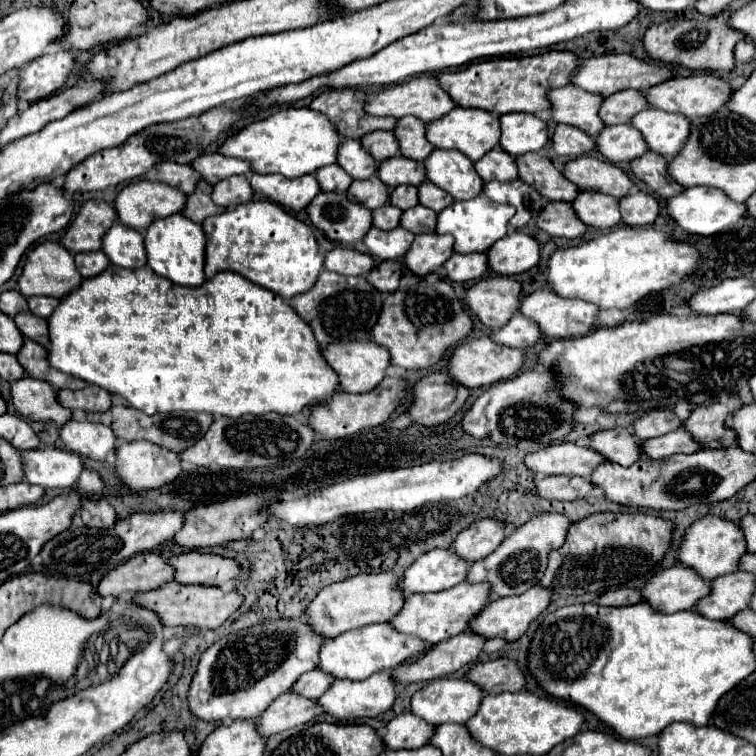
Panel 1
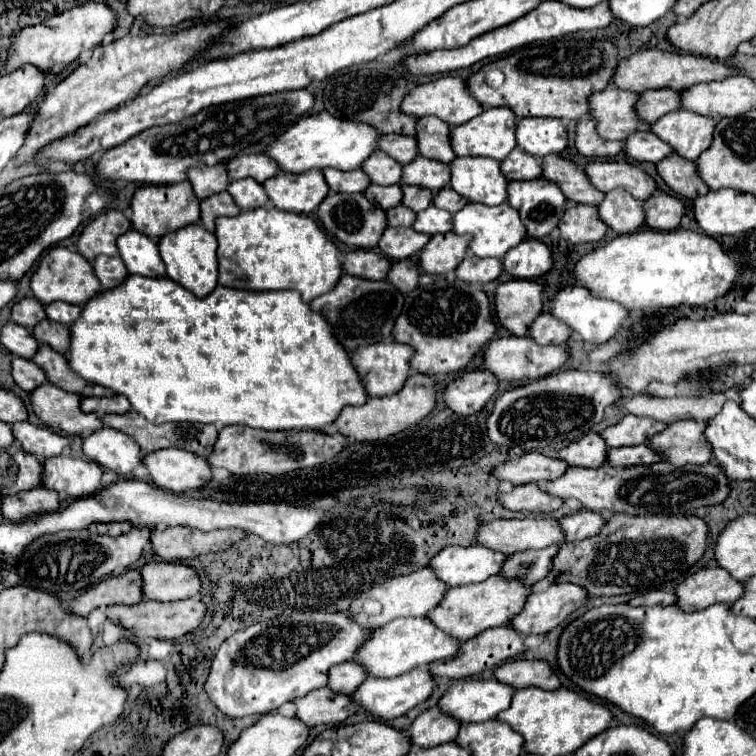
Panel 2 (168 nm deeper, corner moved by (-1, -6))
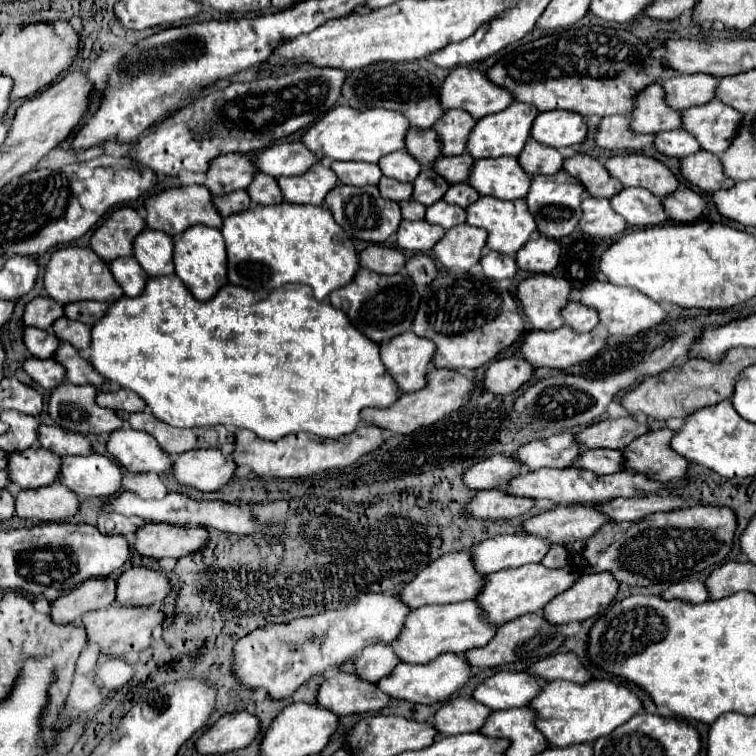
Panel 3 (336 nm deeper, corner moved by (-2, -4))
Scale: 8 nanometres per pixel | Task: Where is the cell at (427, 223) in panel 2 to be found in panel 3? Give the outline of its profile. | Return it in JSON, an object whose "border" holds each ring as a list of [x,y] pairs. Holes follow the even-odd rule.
{"border":[[[438,201],[434,205],[430,205],[426,209],[426,221],[428,223],[434,223],[434,225],[440,225],[442,229],[452,229],[456,227],[458,223],[464,223],[466,221],[466,211],[458,205],[450,205],[446,201]]]}

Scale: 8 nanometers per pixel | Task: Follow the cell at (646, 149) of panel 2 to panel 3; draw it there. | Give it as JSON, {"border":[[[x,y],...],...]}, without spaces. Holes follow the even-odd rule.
{"border":[[[682,129],[656,133],[654,147],[656,147],[656,151],[662,153],[662,155],[678,157],[678,159],[700,151],[698,141],[694,141],[694,137],[690,137],[690,133],[686,133],[686,131],[682,131]]]}

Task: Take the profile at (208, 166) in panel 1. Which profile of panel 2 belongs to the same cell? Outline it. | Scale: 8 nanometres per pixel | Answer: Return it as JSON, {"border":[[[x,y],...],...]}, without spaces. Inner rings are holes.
{"border":[[[265,153],[261,155],[239,155],[227,161],[227,171],[231,175],[231,179],[245,179],[245,177],[253,177],[259,183],[263,183],[265,179],[271,179],[273,175],[279,173],[277,163],[273,163],[273,159],[269,159]]]}

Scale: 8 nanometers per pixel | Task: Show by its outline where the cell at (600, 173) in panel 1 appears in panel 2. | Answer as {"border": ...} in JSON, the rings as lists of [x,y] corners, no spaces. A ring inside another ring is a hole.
{"border":[[[595,161],[589,163],[585,171],[591,183],[603,193],[609,193],[613,189],[625,189],[635,199],[645,201],[657,189],[653,177],[649,177],[643,169],[625,161]]]}

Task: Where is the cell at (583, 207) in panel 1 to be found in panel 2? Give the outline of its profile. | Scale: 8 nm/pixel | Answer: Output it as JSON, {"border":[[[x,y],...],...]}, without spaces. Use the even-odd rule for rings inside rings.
{"border":[[[609,191],[599,207],[601,219],[615,233],[633,233],[643,227],[643,203],[633,199],[627,191]]]}

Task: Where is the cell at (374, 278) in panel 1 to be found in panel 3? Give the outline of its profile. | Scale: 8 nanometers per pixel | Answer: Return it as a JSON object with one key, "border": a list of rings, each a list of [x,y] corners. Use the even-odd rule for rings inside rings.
{"border":[[[416,253],[416,255],[410,255],[406,259],[406,265],[404,265],[404,271],[408,273],[408,277],[420,287],[420,285],[428,285],[432,283],[436,277],[438,277],[438,269],[436,269],[436,263],[430,255],[422,255],[422,253]]]}

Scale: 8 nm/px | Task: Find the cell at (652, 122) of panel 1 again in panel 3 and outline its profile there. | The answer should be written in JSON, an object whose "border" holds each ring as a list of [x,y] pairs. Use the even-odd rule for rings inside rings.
{"border":[[[712,99],[706,105],[684,109],[682,129],[694,135],[704,151],[720,155],[726,145],[730,145],[730,137],[734,137],[734,129],[740,119],[742,113]]]}

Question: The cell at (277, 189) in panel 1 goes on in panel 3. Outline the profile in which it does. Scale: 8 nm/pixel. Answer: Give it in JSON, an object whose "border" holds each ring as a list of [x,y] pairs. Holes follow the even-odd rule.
{"border":[[[316,163],[306,173],[294,177],[278,177],[278,185],[284,201],[298,205],[322,205],[326,193],[338,183],[336,173],[324,165]]]}

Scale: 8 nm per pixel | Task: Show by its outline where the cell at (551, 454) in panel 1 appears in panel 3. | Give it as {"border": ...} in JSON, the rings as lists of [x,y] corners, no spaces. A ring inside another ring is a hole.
{"border":[[[494,455],[490,459],[484,459],[472,465],[466,471],[464,481],[470,489],[476,489],[476,491],[504,489],[506,483],[512,477],[518,477],[522,471],[526,471],[526,467],[520,465],[514,455]]]}

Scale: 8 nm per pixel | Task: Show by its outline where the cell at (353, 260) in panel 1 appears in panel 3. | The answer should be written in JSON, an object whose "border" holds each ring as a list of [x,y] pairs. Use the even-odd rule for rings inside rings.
{"border":[[[368,245],[358,253],[358,257],[360,257],[360,267],[382,275],[400,273],[406,263],[406,255],[400,249],[384,245]]]}

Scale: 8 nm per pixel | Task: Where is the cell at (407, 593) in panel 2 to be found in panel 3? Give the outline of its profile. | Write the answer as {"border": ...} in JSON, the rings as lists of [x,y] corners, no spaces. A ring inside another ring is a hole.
{"border":[[[458,551],[446,557],[440,557],[438,561],[422,569],[410,583],[402,585],[398,597],[406,607],[418,609],[422,605],[446,605],[446,603],[474,599],[474,593],[478,593],[480,587],[482,587],[482,575],[474,571],[468,551]]]}

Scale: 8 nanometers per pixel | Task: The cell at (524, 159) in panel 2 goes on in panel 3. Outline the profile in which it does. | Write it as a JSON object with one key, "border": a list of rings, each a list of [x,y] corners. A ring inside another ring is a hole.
{"border":[[[528,139],[522,153],[518,155],[520,167],[532,177],[534,175],[552,175],[552,173],[560,171],[562,161],[564,161],[564,157],[556,149],[538,145],[538,141],[534,141],[534,139]]]}

